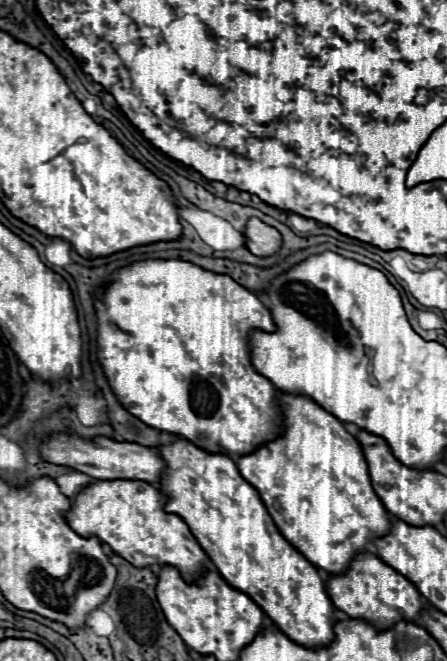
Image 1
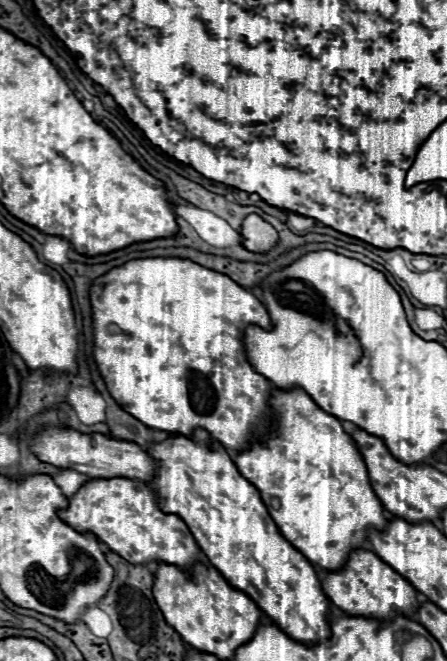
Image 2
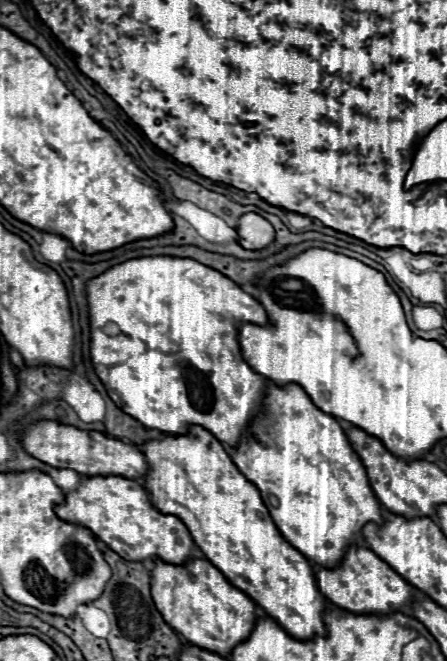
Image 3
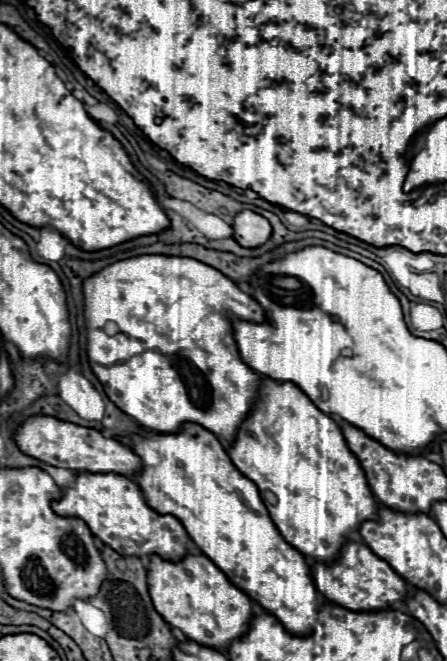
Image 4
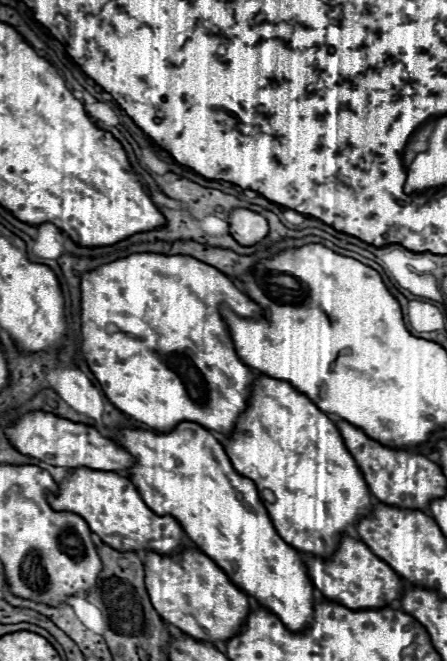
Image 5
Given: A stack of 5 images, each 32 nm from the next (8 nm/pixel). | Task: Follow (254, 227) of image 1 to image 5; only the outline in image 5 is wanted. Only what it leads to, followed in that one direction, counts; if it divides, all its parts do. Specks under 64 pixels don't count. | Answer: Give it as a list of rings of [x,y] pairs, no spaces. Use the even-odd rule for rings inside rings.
[[[238,208],[230,214],[230,234],[242,246],[254,246],[268,236],[268,220],[252,210]]]

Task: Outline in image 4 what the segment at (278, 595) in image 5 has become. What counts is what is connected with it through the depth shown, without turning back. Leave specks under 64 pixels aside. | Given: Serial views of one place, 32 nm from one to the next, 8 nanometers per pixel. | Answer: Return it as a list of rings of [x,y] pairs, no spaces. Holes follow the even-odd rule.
[[[184,424],[182,430],[176,434],[146,436],[146,438],[134,436],[128,440],[128,446],[132,446],[132,450],[142,456],[144,468],[136,474],[134,480],[140,484],[148,504],[160,514],[176,516],[188,530],[194,544],[204,552],[204,556],[208,556],[236,588],[244,590],[268,614],[276,616],[290,634],[310,636],[310,632],[314,632],[314,628],[318,626],[318,610],[324,602],[316,590],[310,564],[296,548],[292,548],[290,544],[286,544],[286,540],[282,540],[272,518],[268,516],[268,510],[260,498],[256,484],[244,478],[234,468],[220,440],[212,432],[206,432],[200,424]]]

